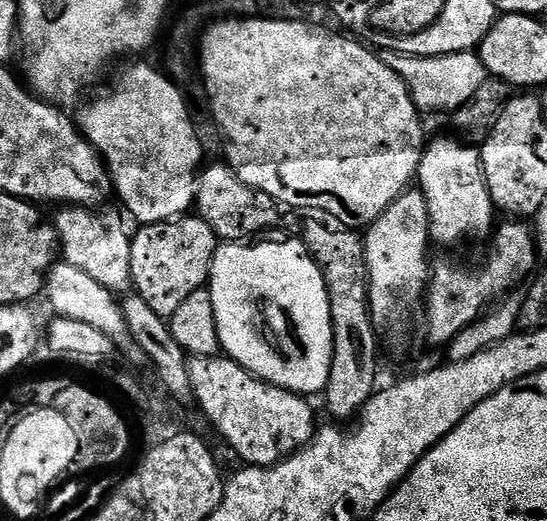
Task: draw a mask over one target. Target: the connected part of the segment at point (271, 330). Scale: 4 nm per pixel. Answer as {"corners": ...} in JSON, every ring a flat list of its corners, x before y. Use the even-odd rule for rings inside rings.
{"corners":[[299,238,288,239,285,243,256,242,260,241,224,241,217,246,214,253,210,290,214,297,214,313,218,321,218,337,223,354,238,365,242,365,251,375,258,379,264,379,267,383,273,383,275,387,292,391,295,395,319,396,330,381,330,369,332,368,332,318,330,317,330,301,324,274,320,272,319,265,312,260,306,245]]}

